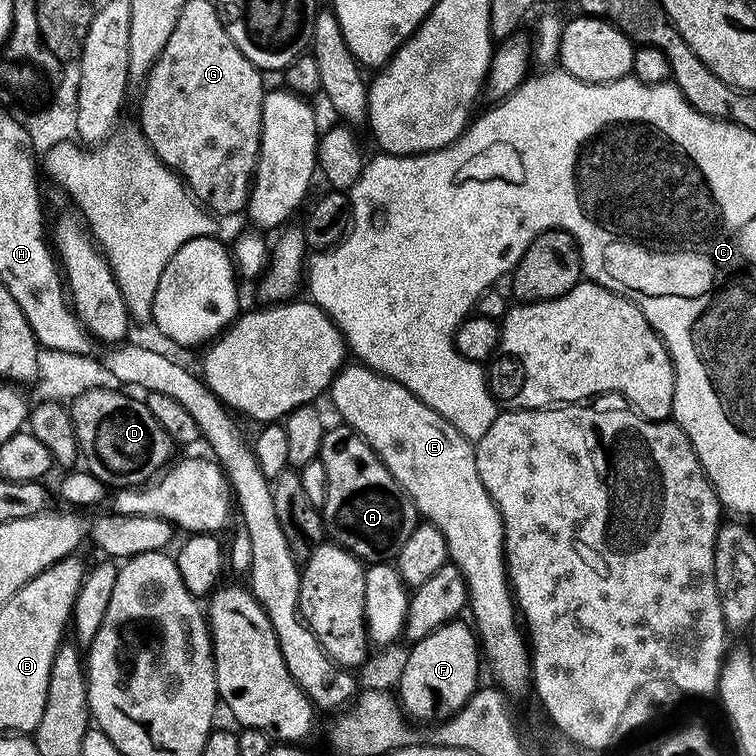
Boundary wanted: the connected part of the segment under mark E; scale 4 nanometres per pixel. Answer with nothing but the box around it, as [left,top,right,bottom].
[330,362,532,693]

